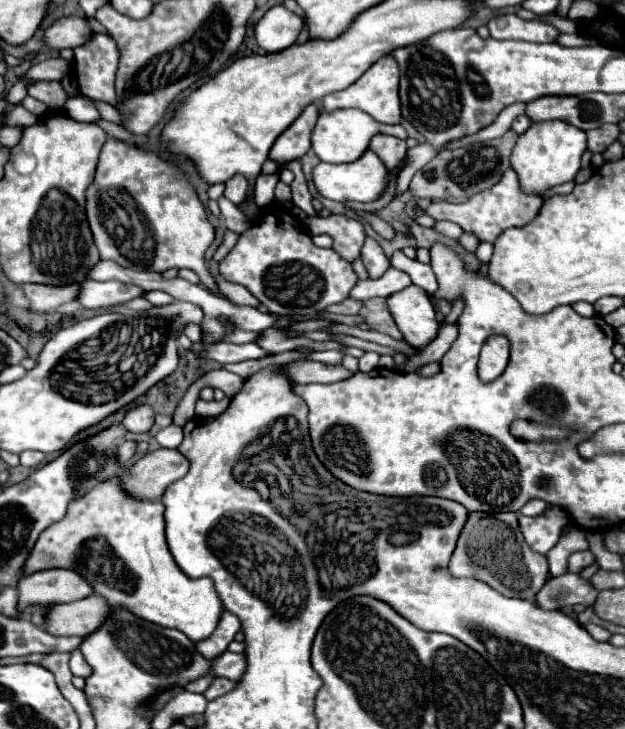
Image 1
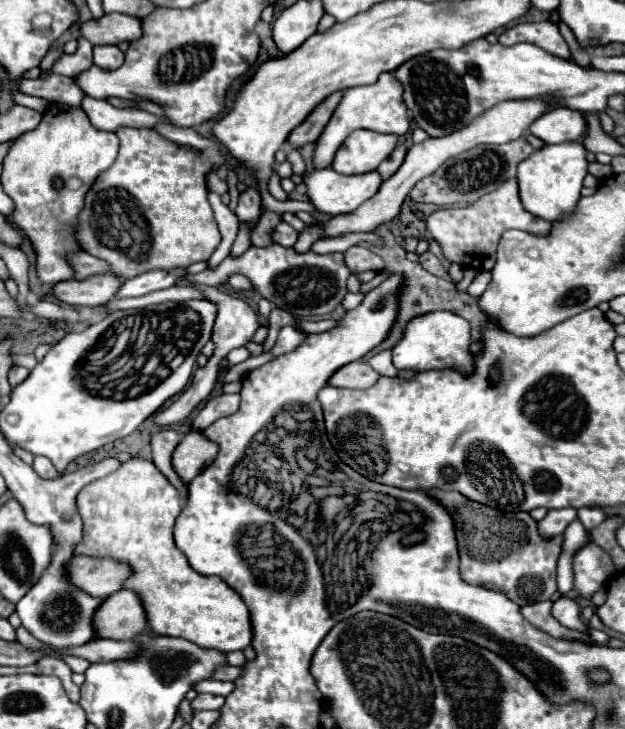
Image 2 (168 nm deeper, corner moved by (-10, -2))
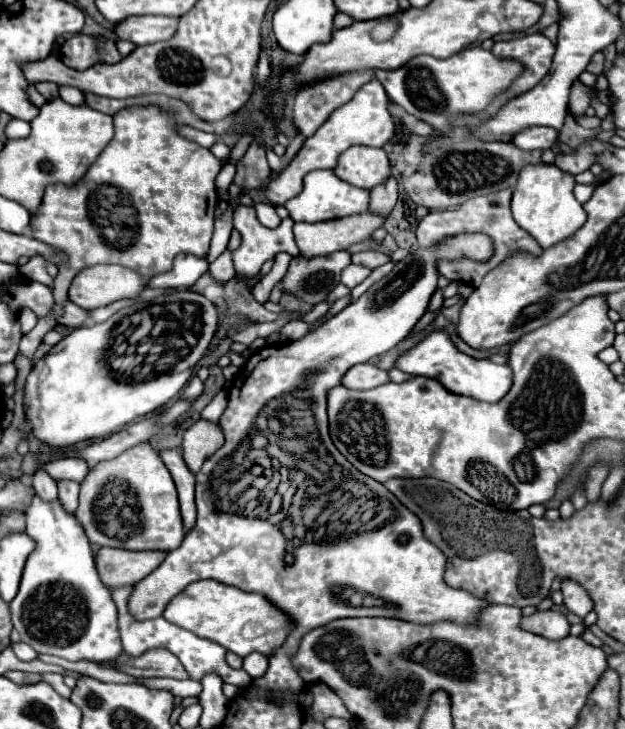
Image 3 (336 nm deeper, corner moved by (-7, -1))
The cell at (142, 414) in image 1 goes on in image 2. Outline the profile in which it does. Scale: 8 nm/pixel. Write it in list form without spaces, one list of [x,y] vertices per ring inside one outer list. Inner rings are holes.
[[[160,430],[152,436],[152,462],[156,468],[176,486],[182,500],[186,500],[186,484],[180,480],[172,466],[172,452],[176,450],[180,436],[174,430]]]

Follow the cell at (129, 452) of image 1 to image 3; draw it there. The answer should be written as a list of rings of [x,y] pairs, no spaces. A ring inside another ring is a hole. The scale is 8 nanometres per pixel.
[[[31,495],[31,503],[23,511],[27,535],[35,537],[37,549],[29,555],[21,579],[21,587],[17,597],[11,601],[11,615],[13,615],[13,627],[19,631],[21,641],[31,645],[37,653],[49,653],[57,655],[69,661],[79,659],[91,659],[91,661],[109,661],[117,657],[123,647],[119,641],[117,631],[117,605],[111,601],[111,591],[101,583],[91,543],[77,521],[77,517],[63,509],[63,503],[59,499],[43,501],[39,495]]]

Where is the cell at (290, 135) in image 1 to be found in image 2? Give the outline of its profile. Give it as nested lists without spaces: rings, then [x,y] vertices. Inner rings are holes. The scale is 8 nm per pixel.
[[[334,92],[334,94],[330,94],[324,102],[320,102],[320,104],[314,108],[314,112],[310,112],[308,118],[306,118],[298,128],[294,128],[294,130],[290,132],[288,142],[290,142],[292,146],[296,146],[296,148],[300,148],[300,146],[304,146],[304,144],[310,144],[310,142],[316,142],[316,140],[320,138],[324,126],[328,124],[332,112],[336,110],[340,98],[342,98],[342,92]]]

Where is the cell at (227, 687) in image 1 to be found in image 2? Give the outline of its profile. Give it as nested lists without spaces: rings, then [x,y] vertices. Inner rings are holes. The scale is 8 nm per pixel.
[[[198,694],[190,704],[192,704],[192,712],[220,710],[224,706],[224,698],[222,696],[214,696],[214,694]]]

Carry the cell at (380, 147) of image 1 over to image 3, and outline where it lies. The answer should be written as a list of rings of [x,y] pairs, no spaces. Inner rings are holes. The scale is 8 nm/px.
[[[391,175],[383,185],[371,189],[371,205],[369,209],[379,215],[389,215],[397,201],[397,179]]]

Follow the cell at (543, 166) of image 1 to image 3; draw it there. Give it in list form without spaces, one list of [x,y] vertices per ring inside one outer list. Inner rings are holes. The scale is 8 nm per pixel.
[[[539,163],[539,165],[525,165],[519,173],[517,187],[513,189],[513,217],[515,221],[531,233],[543,249],[571,237],[583,223],[585,211],[581,203],[573,195],[575,177],[567,171],[555,167],[555,163]]]

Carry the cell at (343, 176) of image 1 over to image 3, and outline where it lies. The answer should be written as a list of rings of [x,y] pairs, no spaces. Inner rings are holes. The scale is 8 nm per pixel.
[[[311,171],[303,179],[303,191],[285,203],[293,221],[327,221],[369,209],[369,191],[355,189],[347,181],[339,179],[333,171]]]

